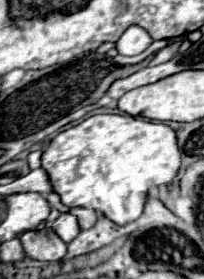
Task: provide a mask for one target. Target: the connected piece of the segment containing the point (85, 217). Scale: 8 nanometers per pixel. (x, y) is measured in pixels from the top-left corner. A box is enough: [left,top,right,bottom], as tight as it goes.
[71,207,97,229]

